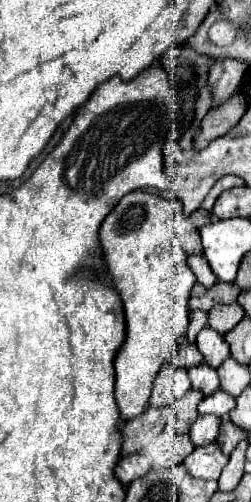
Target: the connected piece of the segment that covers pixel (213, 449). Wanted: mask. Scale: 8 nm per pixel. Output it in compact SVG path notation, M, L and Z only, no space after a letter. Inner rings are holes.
M212 442L208 446L196 448L190 456L186 456L184 466L188 474L200 480L218 480L222 468L228 464L228 458L220 452L218 444Z

